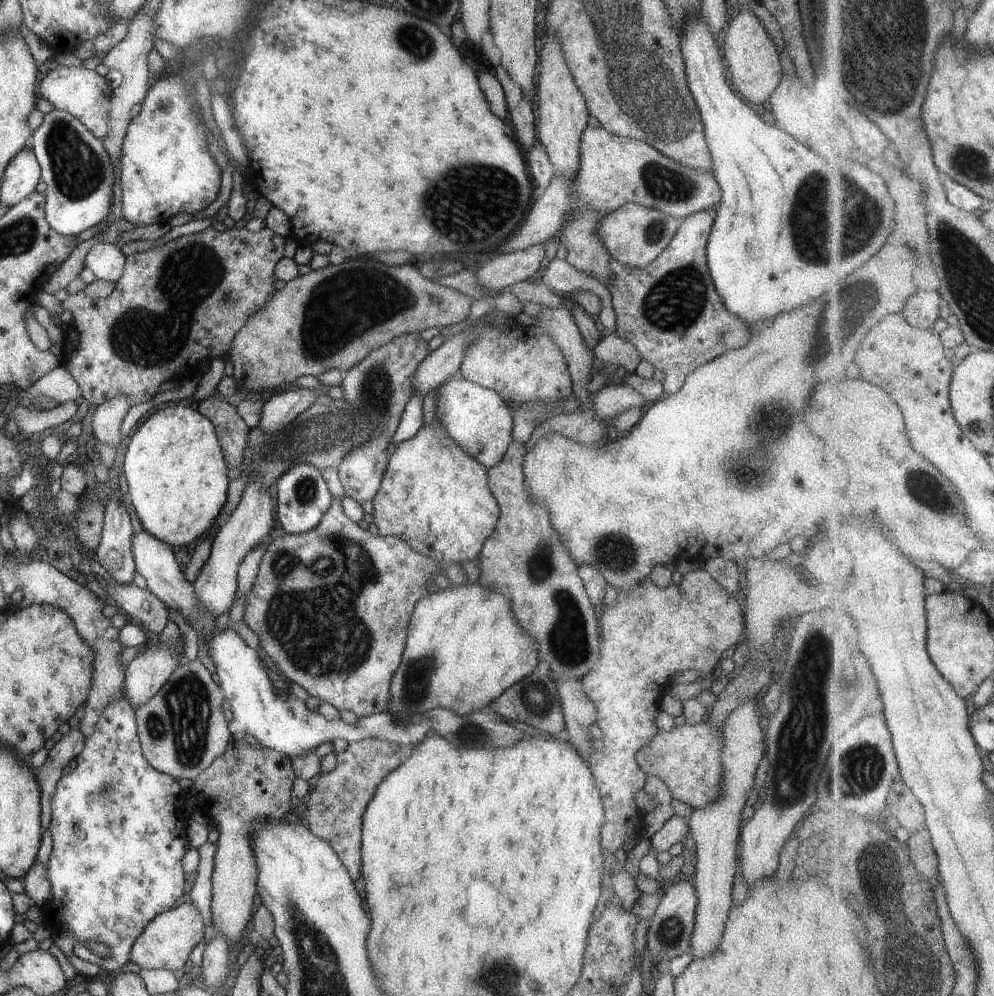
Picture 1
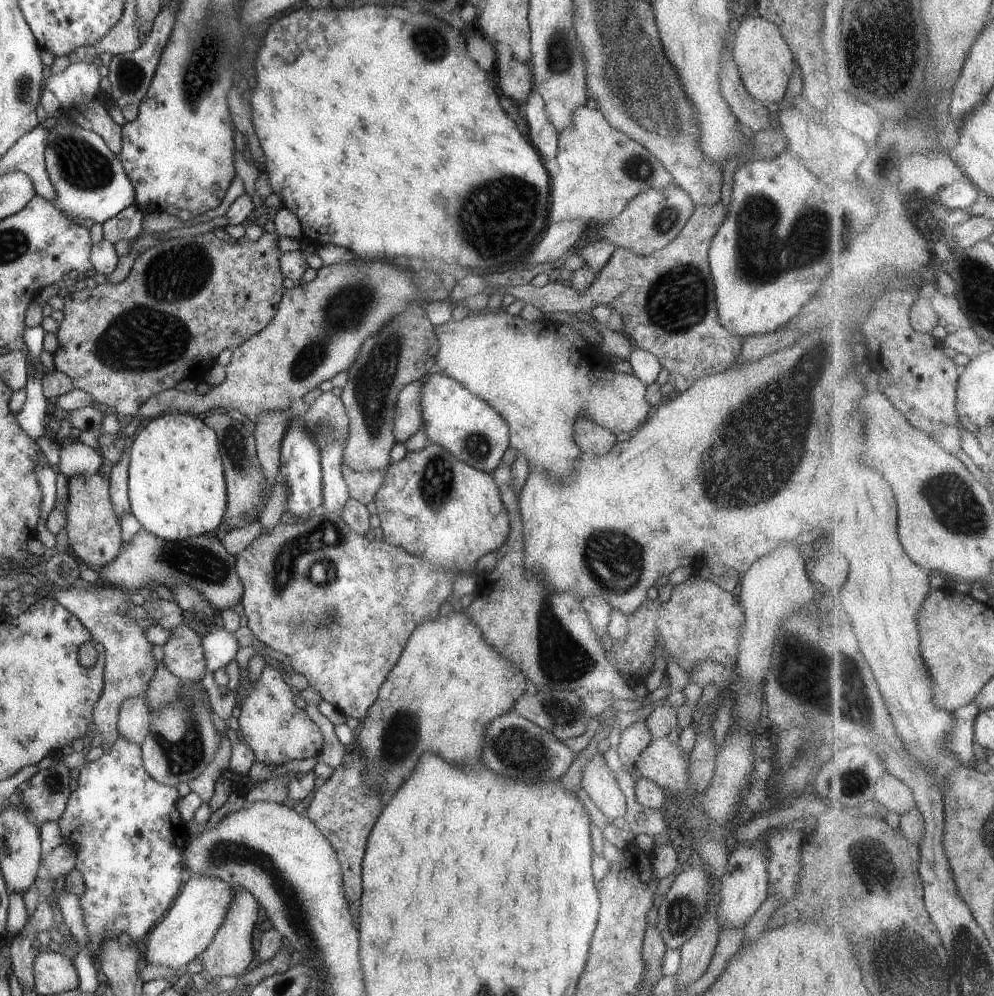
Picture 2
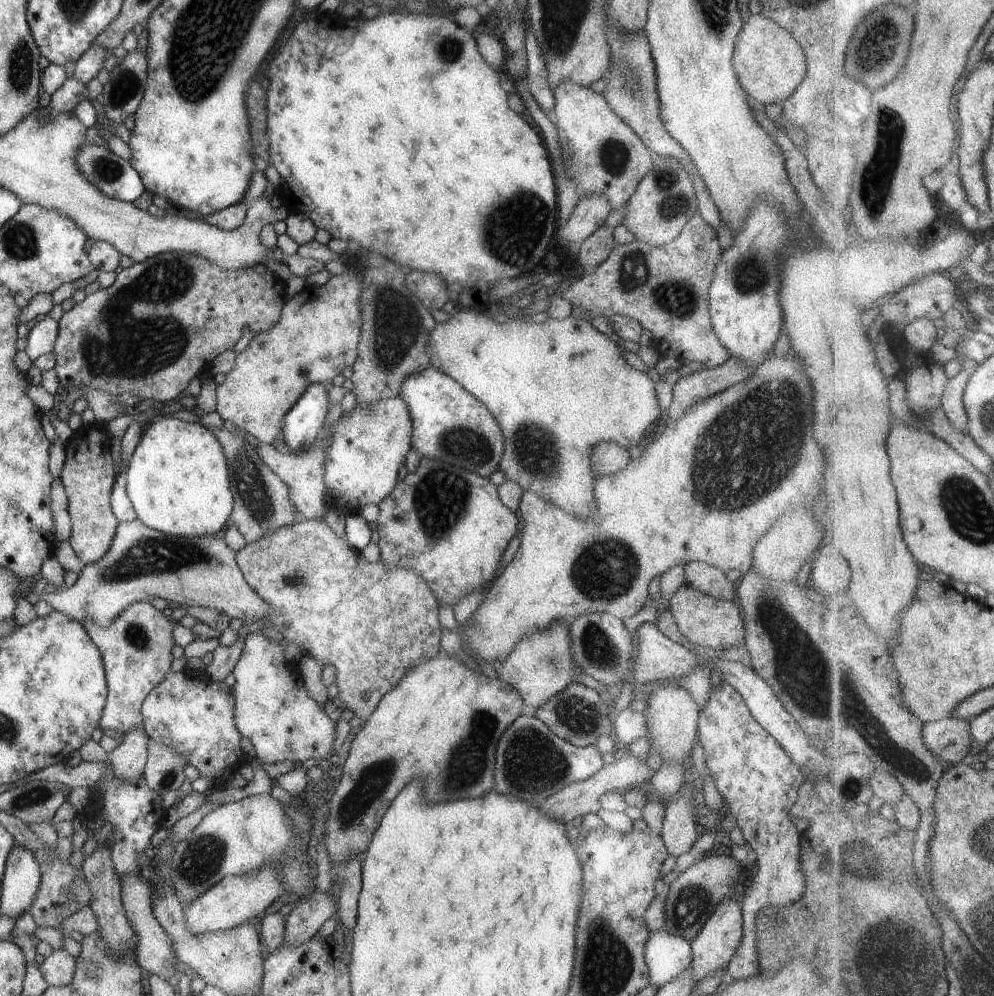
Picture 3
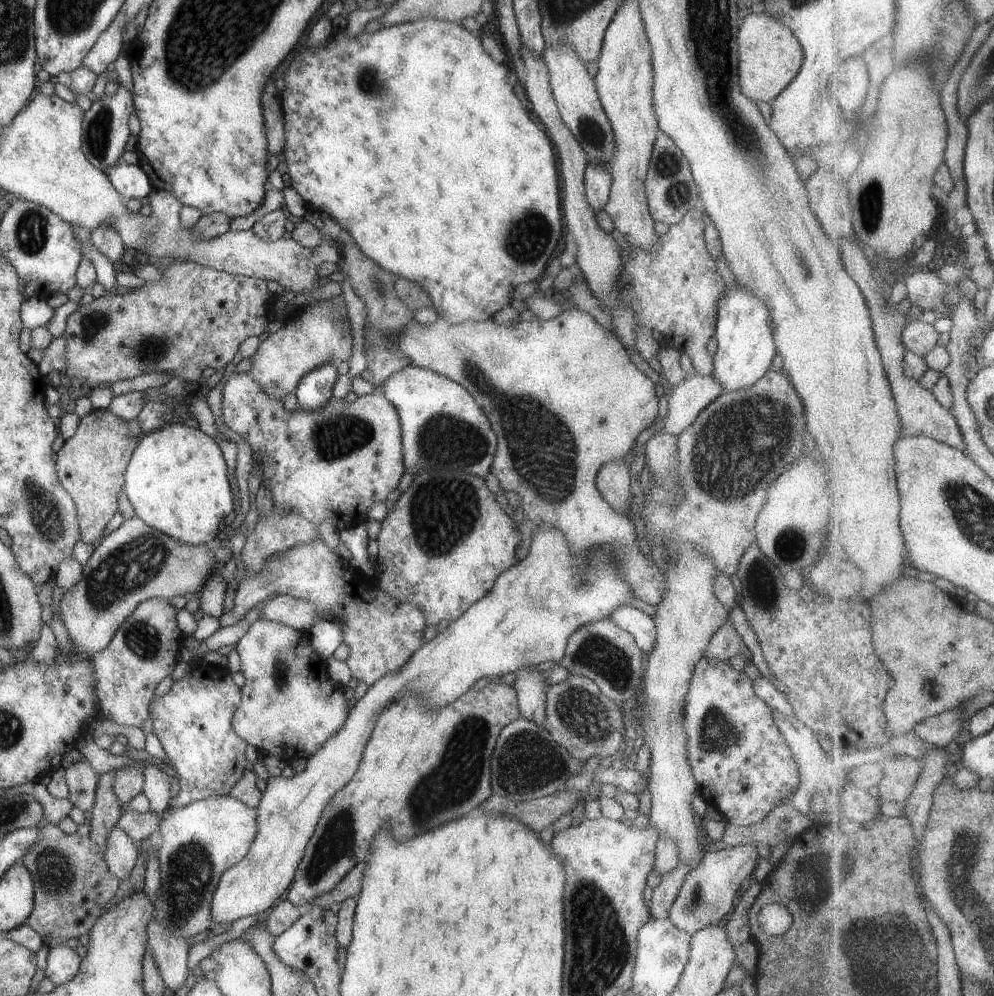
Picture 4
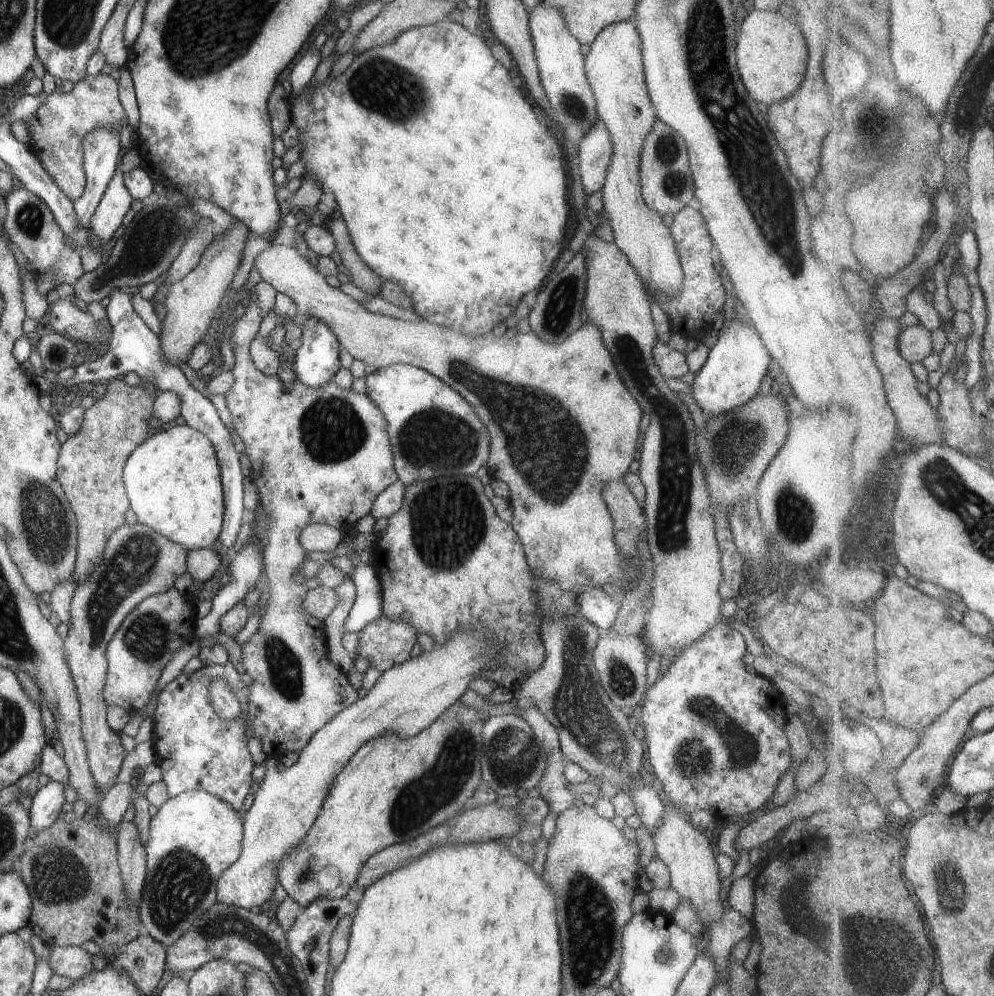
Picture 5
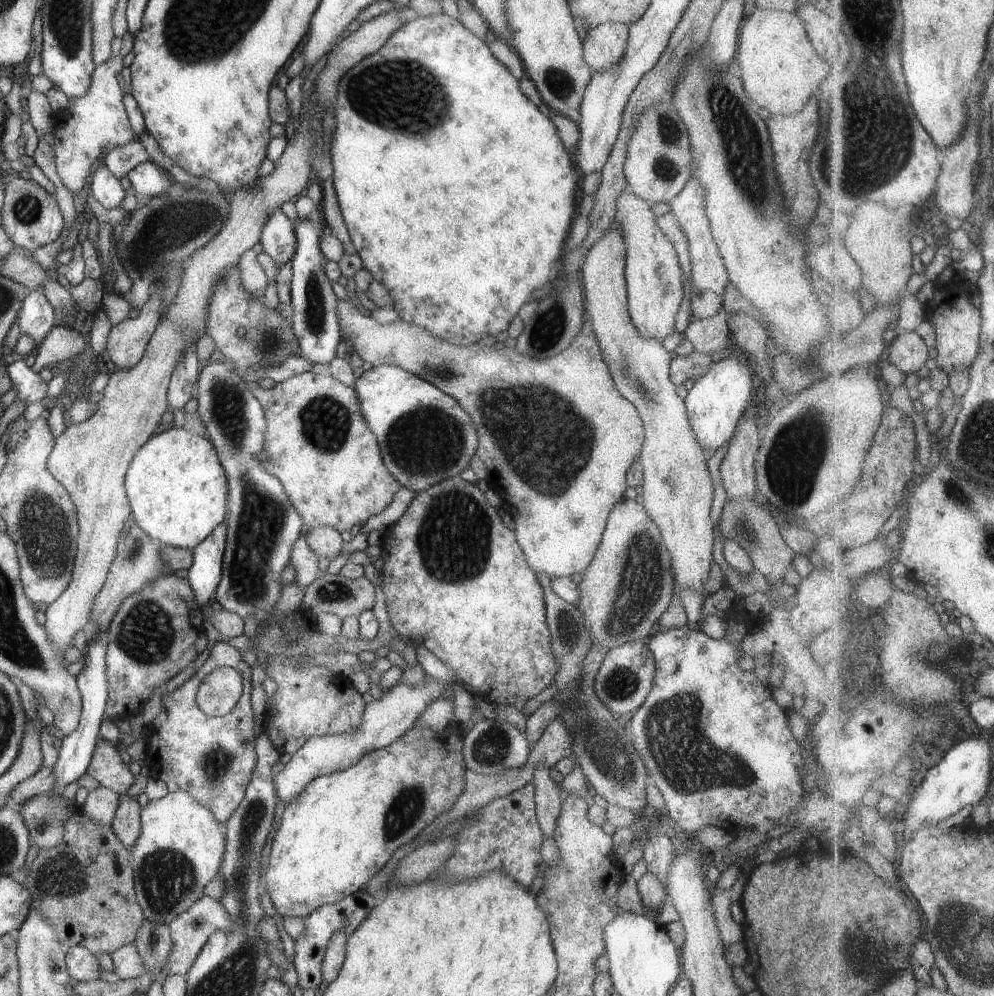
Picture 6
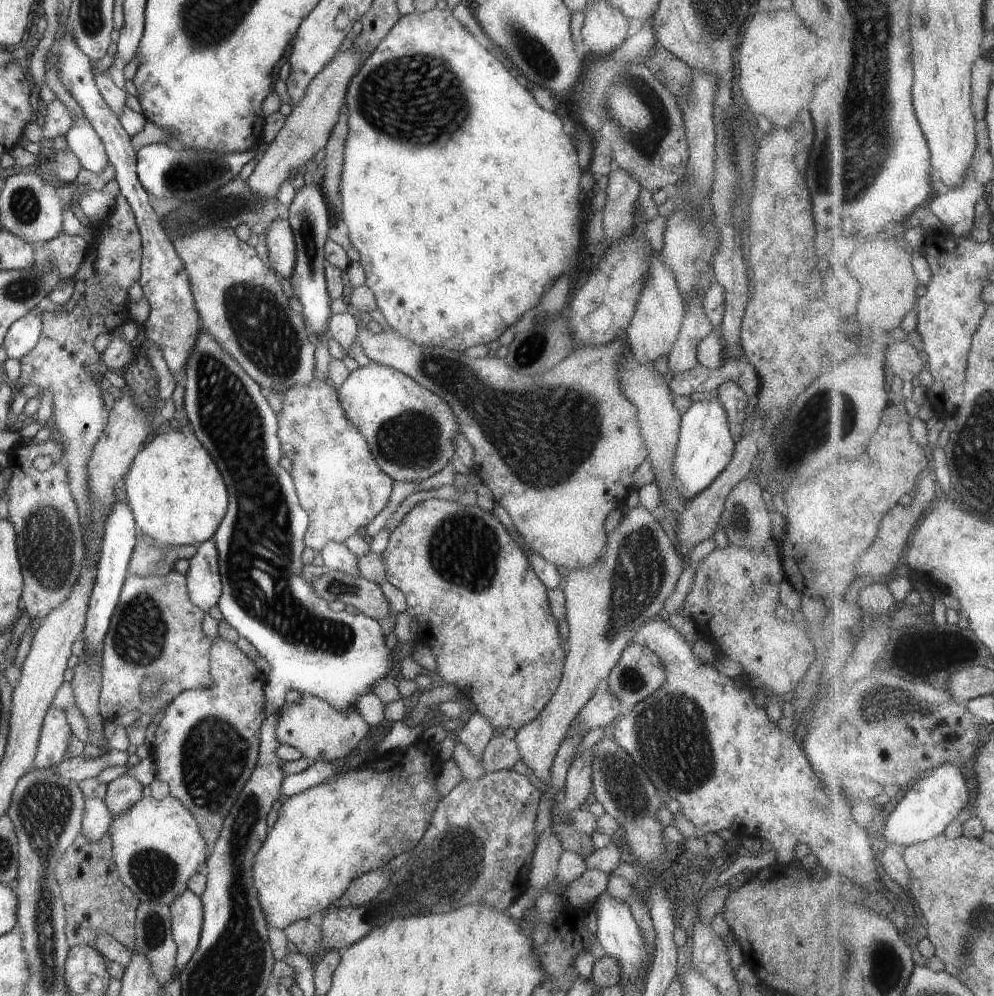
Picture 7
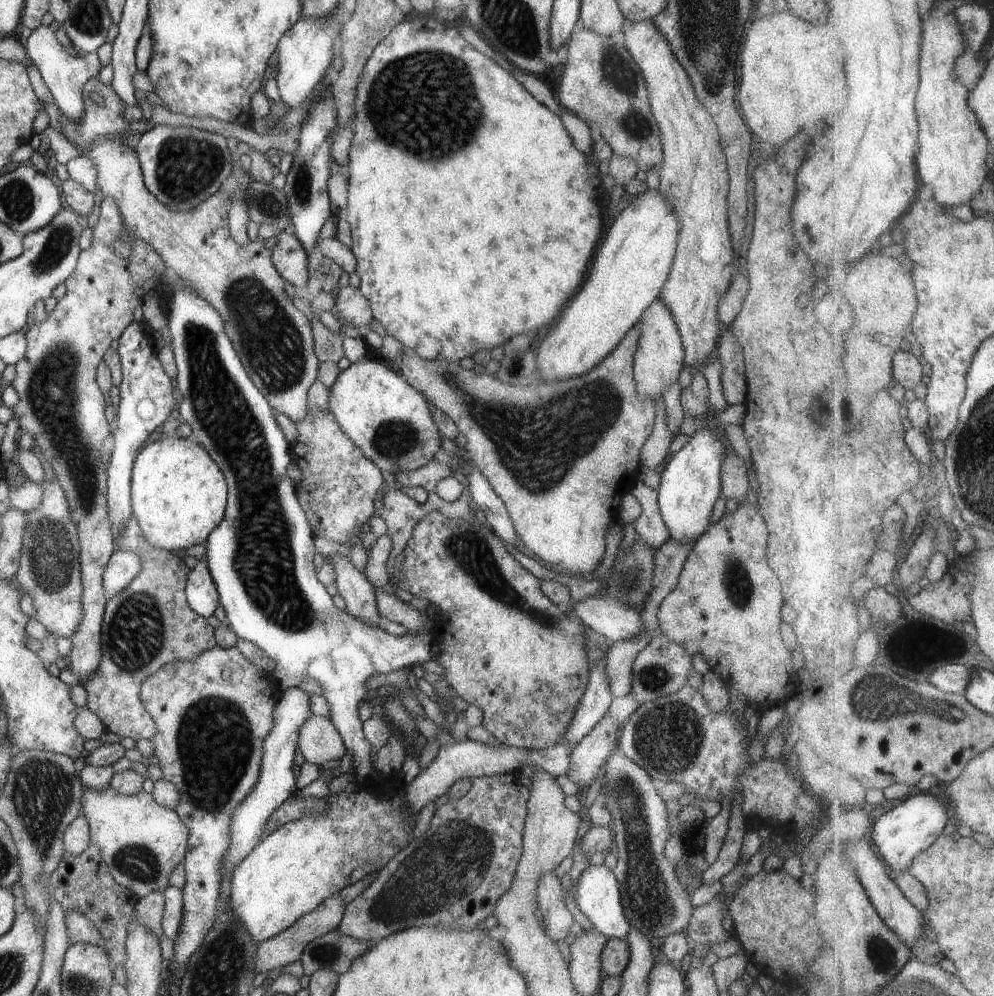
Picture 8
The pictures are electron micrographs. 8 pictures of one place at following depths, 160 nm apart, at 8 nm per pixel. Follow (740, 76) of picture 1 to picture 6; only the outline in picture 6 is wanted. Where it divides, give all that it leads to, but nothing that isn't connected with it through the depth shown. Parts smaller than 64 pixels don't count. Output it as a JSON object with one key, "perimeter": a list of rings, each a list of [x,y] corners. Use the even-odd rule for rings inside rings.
{"perimeter":[[[756,8],[743,22],[736,41],[736,71],[741,70],[741,82],[747,96],[765,108],[769,115],[798,113],[814,94],[827,64],[808,39],[804,24],[794,11],[774,11]]]}

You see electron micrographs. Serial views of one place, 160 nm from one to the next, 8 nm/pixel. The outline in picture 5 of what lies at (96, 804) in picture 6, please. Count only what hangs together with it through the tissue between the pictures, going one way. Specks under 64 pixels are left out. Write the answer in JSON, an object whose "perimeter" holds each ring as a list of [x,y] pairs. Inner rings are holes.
{"perimeter":[[[131,783],[114,784],[105,794],[101,795],[99,814],[107,822],[118,824],[122,821],[126,809],[133,804],[133,787],[131,787]]]}

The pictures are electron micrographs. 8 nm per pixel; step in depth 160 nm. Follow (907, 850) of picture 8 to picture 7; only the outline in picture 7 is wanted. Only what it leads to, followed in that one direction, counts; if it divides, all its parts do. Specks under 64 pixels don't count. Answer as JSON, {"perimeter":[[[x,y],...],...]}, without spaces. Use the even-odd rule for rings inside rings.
{"perimeter":[[[948,764],[929,772],[929,776],[915,782],[897,802],[888,815],[880,835],[885,844],[900,844],[907,848],[943,834],[945,828],[957,819],[965,802],[969,801],[969,789],[964,773],[958,765]]]}

